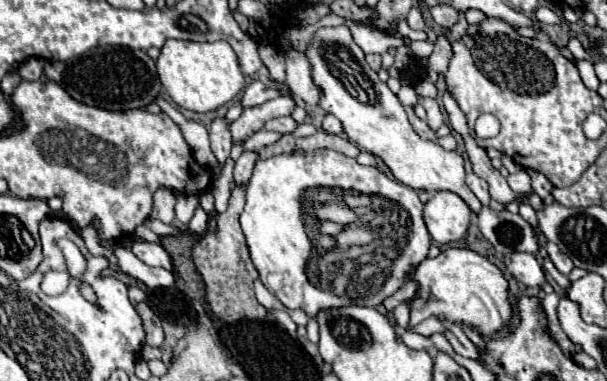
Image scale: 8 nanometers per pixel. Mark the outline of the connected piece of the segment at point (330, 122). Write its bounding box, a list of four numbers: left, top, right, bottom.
[321,115,343,135]

